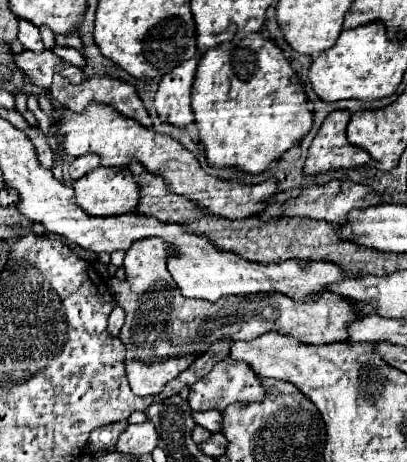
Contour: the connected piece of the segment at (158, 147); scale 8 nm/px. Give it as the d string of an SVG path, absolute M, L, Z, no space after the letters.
M92 103L84 113L56 111L56 115L58 115L56 125L58 125L60 143L68 155L80 157L86 153L98 153L104 167L126 165L134 157L144 167L148 167L150 173L162 175L172 193L178 193L186 199L196 201L198 205L202 205L204 209L208 209L214 215L232 217L232 219L244 219L244 217L258 215L268 205L270 197L274 197L278 193L276 179L268 179L268 181L256 183L256 185L246 185L246 183L240 183L234 179L218 179L218 177L208 175L200 167L198 159L184 145L180 145L178 141L174 141L168 135L156 133L156 131L140 125L138 121L132 121L130 117L116 113L116 109L112 109L108 105Z

